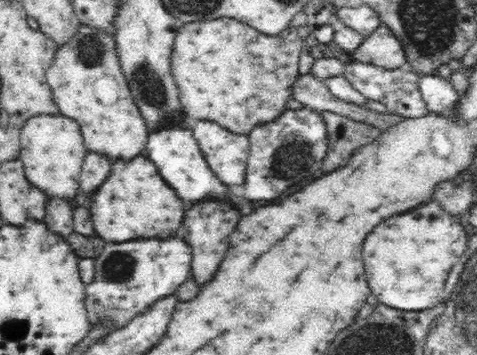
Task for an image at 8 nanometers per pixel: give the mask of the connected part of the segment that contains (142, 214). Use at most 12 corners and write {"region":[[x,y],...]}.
{"region":[[139,154],[86,203],[118,244],[182,227],[187,204]]}

